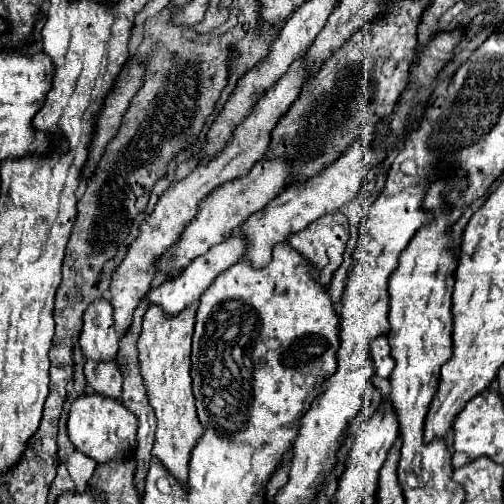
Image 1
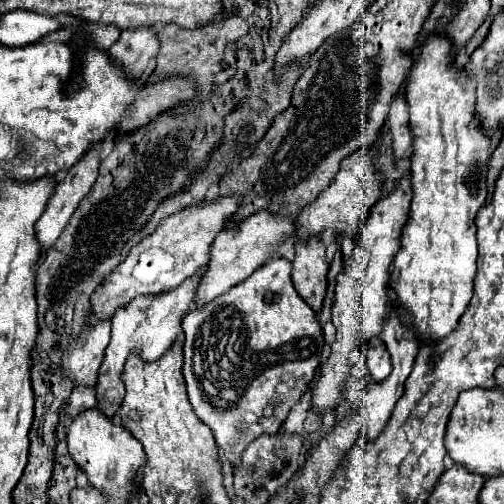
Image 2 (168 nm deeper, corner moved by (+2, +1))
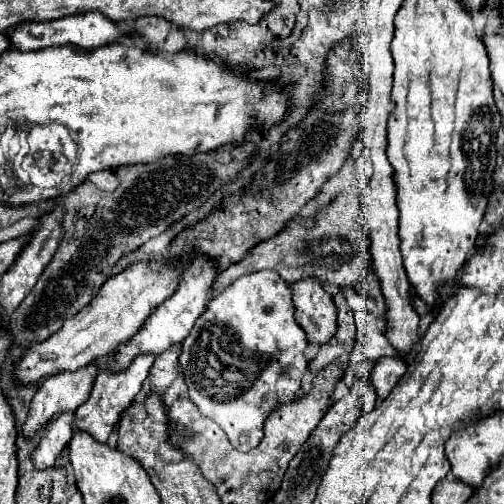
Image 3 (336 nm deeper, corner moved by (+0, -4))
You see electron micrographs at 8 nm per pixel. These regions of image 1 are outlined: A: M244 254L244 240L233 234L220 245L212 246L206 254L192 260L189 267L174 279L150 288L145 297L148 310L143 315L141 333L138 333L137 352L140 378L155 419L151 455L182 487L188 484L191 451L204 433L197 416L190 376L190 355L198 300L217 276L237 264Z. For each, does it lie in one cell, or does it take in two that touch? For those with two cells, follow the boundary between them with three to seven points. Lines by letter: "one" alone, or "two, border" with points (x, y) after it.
A: two, border (197, 303), (189, 305), (175, 316), (166, 316), (156, 306), (148, 307)

